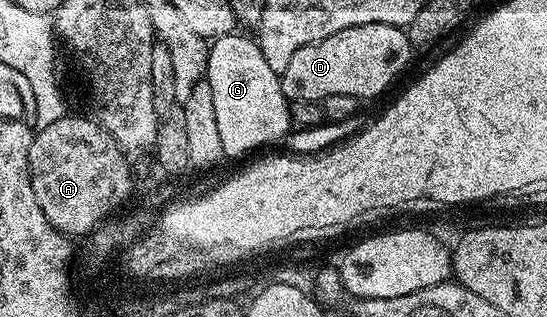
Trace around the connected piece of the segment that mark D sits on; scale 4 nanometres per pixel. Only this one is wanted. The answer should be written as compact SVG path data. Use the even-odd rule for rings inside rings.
M363 23L359 27L347 27L319 39L319 43L307 43L291 55L287 71L280 74L283 95L290 103L295 100L324 102L329 95L351 95L358 99L377 97L415 56L409 44L406 30L400 25L387 23Z

